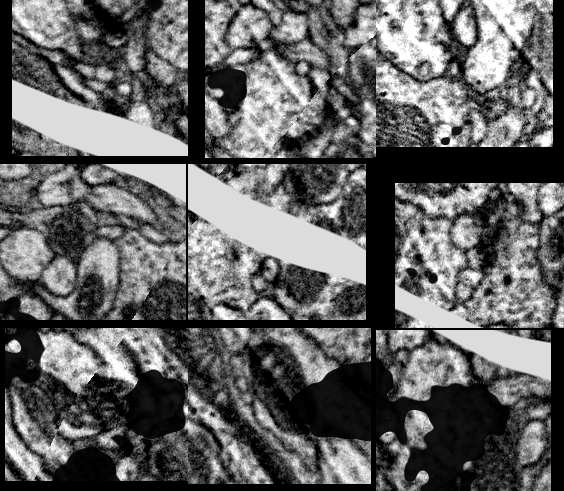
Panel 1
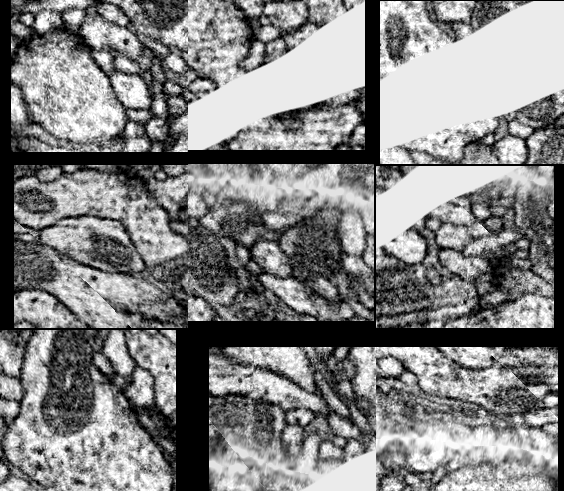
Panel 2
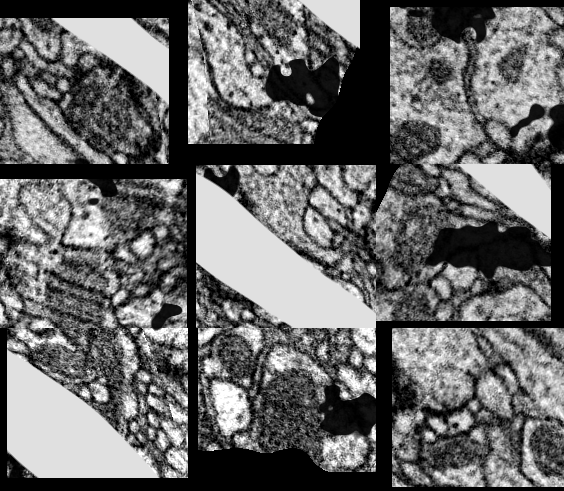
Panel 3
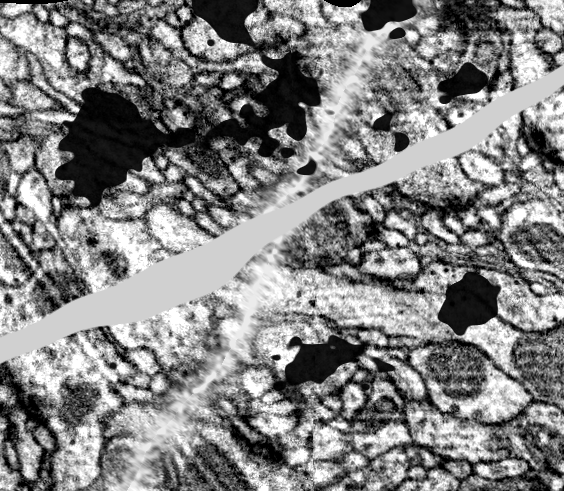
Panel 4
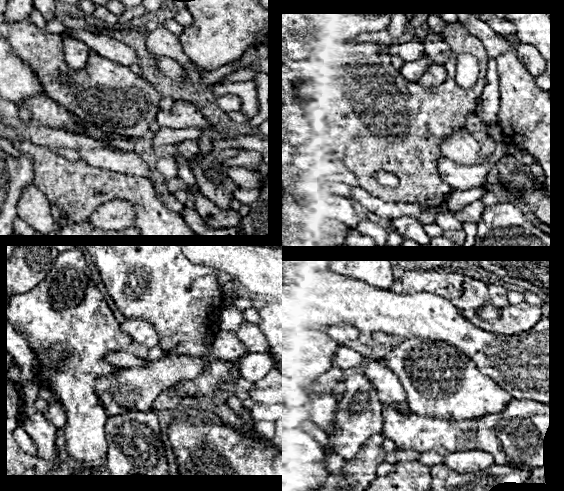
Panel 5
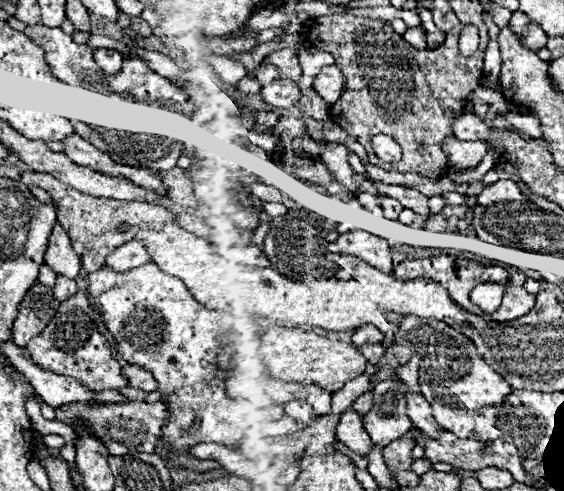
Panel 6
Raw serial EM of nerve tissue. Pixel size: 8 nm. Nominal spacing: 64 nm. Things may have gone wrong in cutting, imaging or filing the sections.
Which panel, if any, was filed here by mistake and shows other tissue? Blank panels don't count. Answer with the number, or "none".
1

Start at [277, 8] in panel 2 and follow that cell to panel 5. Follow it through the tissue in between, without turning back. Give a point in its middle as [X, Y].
[462, 147]

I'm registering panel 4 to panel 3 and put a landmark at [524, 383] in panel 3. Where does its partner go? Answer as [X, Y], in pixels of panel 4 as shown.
[391, 333]

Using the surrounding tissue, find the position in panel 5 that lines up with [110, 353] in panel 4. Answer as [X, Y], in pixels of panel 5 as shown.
[115, 323]

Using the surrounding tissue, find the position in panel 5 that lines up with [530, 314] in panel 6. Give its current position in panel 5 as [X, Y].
[533, 328]

